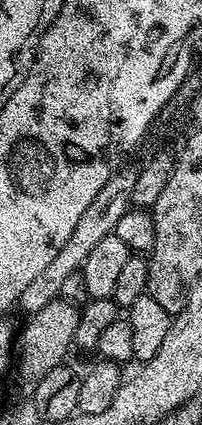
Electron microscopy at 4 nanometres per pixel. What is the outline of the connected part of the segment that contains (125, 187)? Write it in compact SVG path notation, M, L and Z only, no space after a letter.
M120 169L113 174L105 186L100 188L99 194L95 196L94 201L87 206L87 210L79 218L74 233L64 243L62 250L59 250L59 253L51 260L50 265L34 281L29 282L26 290L23 290L23 293L20 294L17 306L18 309L21 308L25 312L24 315L30 316L38 313L39 310L43 310L43 307L47 306L48 302L58 299L63 288L64 279L69 278L71 273L75 273L80 269L81 264L86 260L87 255L91 254L96 243L112 235L120 218L123 218L123 214L130 211L131 191L134 190L137 173L136 169Z

